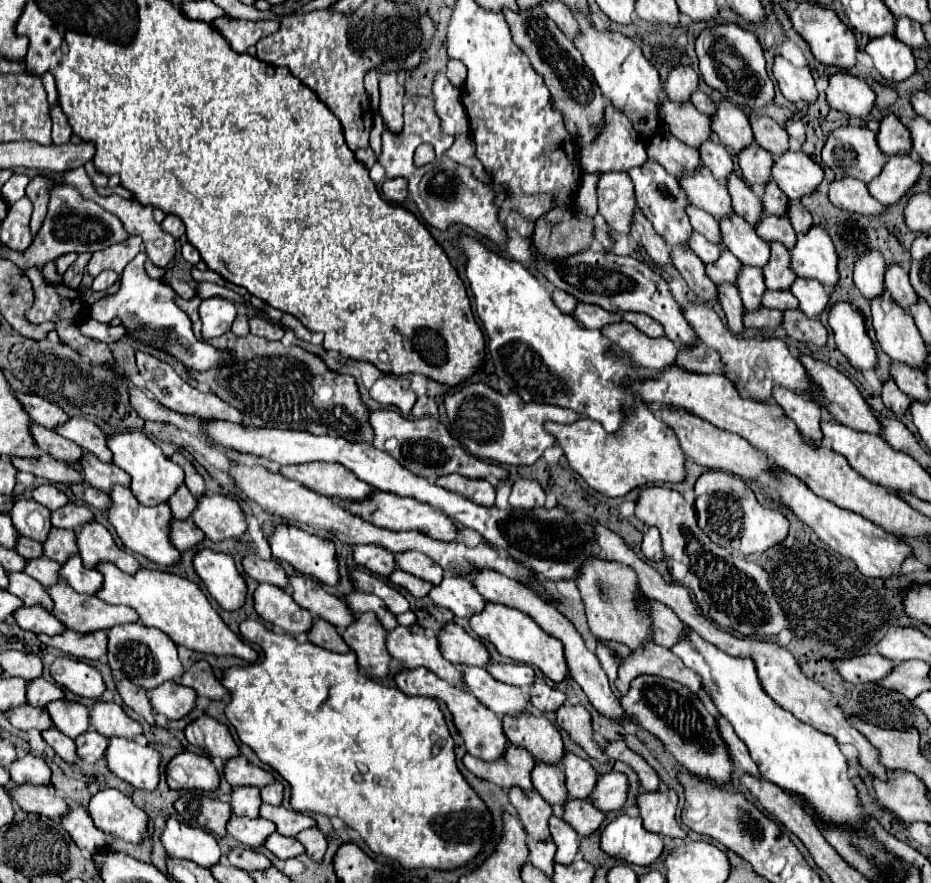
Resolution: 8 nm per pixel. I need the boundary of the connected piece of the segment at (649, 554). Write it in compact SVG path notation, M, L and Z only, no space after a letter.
M649 528L643 536L641 550L647 560L663 560L663 550L661 550L661 538L657 528Z

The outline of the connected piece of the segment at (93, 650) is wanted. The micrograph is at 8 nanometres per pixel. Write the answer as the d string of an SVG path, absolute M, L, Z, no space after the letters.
M65 630L59 636L39 634L39 640L73 658L99 660L107 654L107 634L103 630L97 630L95 634L79 634L75 630Z

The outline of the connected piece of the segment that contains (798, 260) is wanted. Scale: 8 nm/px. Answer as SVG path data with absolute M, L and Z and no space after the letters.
M813 226L807 234L797 234L791 268L797 276L819 280L825 288L833 288L839 282L837 252L823 228Z

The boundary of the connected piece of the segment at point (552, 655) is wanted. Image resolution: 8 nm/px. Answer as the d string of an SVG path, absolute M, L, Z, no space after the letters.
M487 602L483 612L473 614L469 618L469 624L479 638L495 644L499 654L503 654L503 656L507 656L519 664L537 666L553 682L561 682L567 676L567 664L563 658L563 644L557 638L545 634L533 622L533 618L527 618L527 614L523 614L519 610L511 610L509 606L499 606L499 604Z

